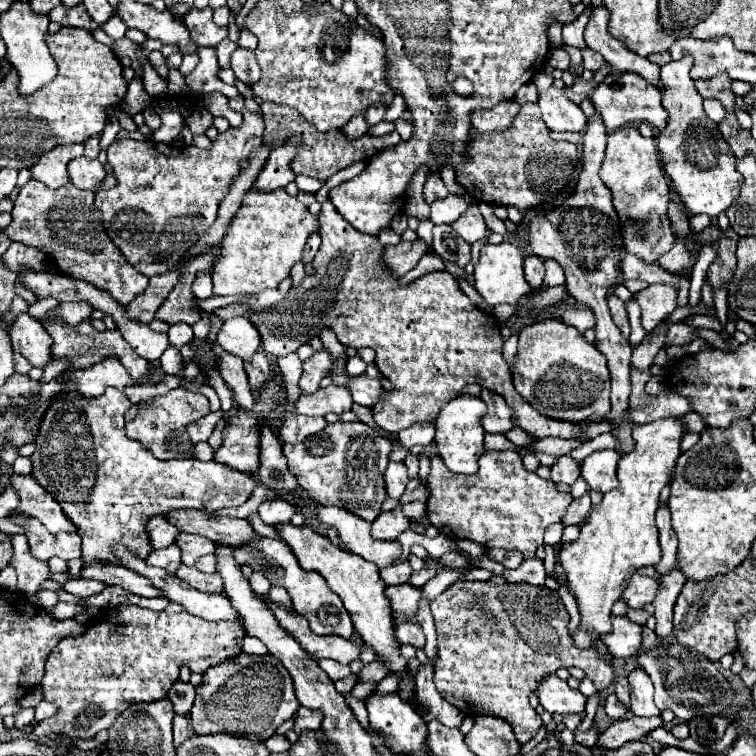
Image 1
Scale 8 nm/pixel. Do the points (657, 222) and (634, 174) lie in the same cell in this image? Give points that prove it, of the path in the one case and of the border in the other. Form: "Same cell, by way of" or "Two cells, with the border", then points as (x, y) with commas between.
Same cell, by way of (648, 217)

